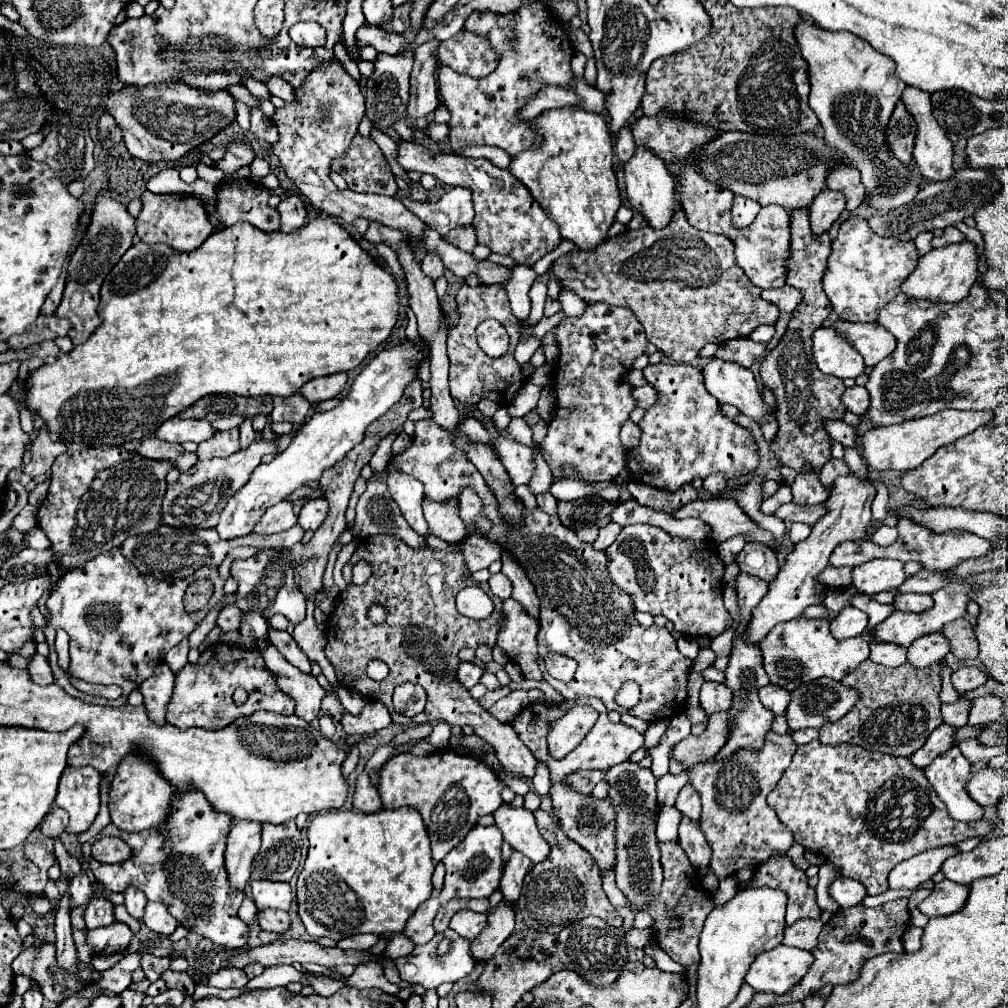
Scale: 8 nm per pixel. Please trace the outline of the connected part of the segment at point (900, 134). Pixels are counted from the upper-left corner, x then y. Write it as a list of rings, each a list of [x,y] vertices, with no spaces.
[[[899,101],[893,115],[891,115],[889,127],[887,127],[887,141],[891,143],[897,159],[901,159],[903,163],[913,161],[915,135],[917,135],[917,121],[907,111],[905,103]]]

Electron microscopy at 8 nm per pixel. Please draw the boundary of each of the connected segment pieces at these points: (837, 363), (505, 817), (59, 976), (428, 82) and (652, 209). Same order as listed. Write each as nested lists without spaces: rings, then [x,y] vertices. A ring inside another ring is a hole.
[[[819,327],[813,333],[813,359],[817,367],[827,373],[835,375],[839,379],[845,377],[857,377],[863,373],[865,365],[861,355],[849,347],[841,335],[833,333],[831,327]]]
[[[503,803],[493,813],[493,817],[505,841],[519,853],[527,855],[533,863],[539,863],[541,859],[545,859],[545,855],[549,855],[549,845],[537,831],[533,811],[525,807],[511,807],[509,803]]]
[[[43,943],[39,953],[33,953],[33,949],[21,951],[19,957],[13,961],[13,973],[37,979],[37,983],[43,989],[43,995],[55,1003],[61,1003],[67,999],[65,991],[75,993],[77,987],[85,987],[87,983],[93,981],[91,965],[87,965],[79,959],[77,969],[79,969],[77,973],[71,973],[57,965],[53,943]]]
[[[431,39],[415,49],[415,65],[411,75],[411,99],[407,105],[407,115],[411,119],[421,119],[427,113],[435,112],[441,105],[437,97],[437,59],[435,51],[439,47],[439,41]]]
[[[635,145],[635,153],[623,165],[623,171],[625,171],[627,197],[629,197],[631,207],[635,211],[641,211],[649,219],[651,227],[665,227],[665,223],[669,223],[669,219],[673,215],[673,209],[675,209],[675,201],[673,201],[675,183],[669,175],[669,169],[667,169],[665,161],[657,153],[653,153],[649,147]]]

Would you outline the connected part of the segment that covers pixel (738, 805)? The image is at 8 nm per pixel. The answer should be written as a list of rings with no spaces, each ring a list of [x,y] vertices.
[[[769,731],[759,753],[737,751],[729,759],[721,759],[721,763],[699,763],[689,769],[689,783],[699,791],[703,803],[699,825],[713,851],[709,869],[719,881],[735,875],[743,867],[761,865],[771,851],[787,851],[791,847],[791,831],[777,819],[777,813],[767,805],[765,797],[789,767],[795,749],[797,745],[789,733],[777,735]]]

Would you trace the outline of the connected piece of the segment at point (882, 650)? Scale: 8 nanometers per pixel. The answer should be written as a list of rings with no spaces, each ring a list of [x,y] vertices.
[[[873,643],[869,659],[885,667],[899,667],[907,663],[907,649],[895,643]]]

